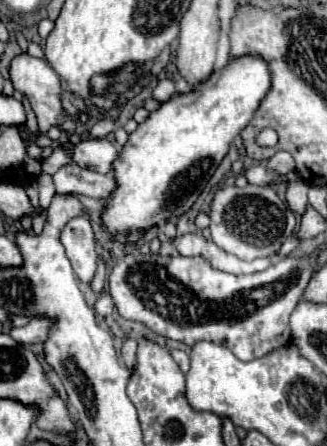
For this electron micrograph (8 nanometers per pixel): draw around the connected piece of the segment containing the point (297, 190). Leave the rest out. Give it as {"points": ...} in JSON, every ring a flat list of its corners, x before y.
{"points":[[288,181,286,201,288,201,292,211,302,213,308,205,308,185,302,183,302,181]]}

